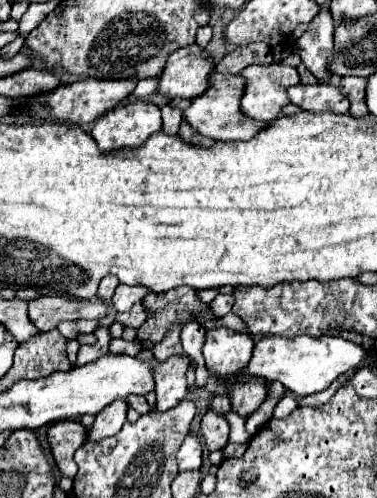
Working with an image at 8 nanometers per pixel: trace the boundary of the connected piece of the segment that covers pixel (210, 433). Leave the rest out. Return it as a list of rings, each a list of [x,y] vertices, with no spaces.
[[[206,411],[206,415],[202,417],[200,423],[200,435],[204,437],[206,449],[208,451],[216,451],[216,449],[224,449],[226,441],[228,441],[228,421],[222,415],[216,415],[214,411]]]

